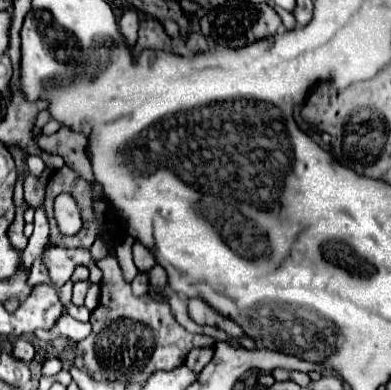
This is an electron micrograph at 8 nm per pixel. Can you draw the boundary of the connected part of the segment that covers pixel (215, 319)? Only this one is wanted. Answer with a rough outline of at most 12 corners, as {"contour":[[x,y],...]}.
{"contour":[[199,296],[189,298],[197,324],[217,326],[231,338],[243,336],[235,320],[223,316]]}

